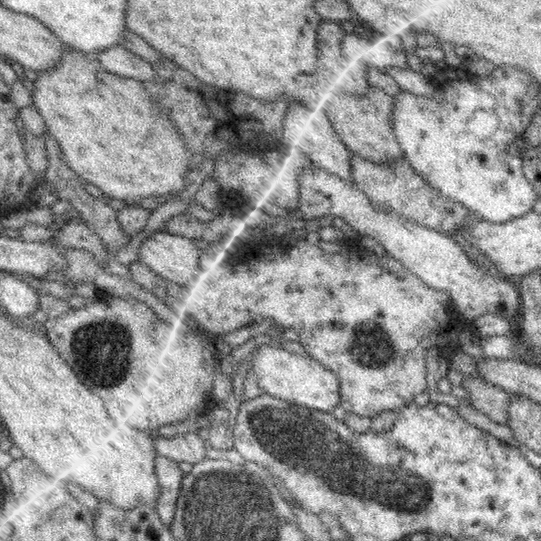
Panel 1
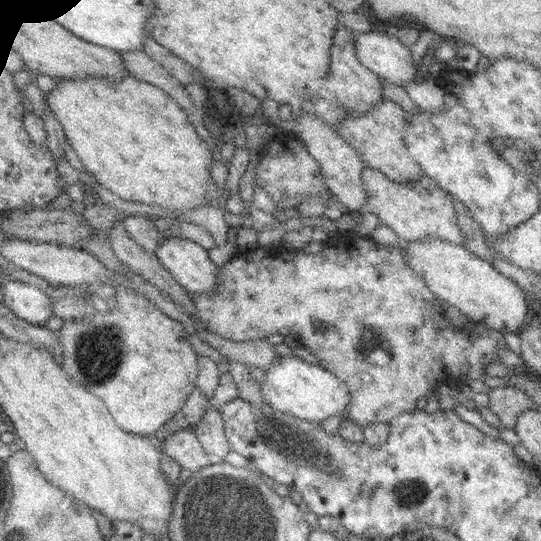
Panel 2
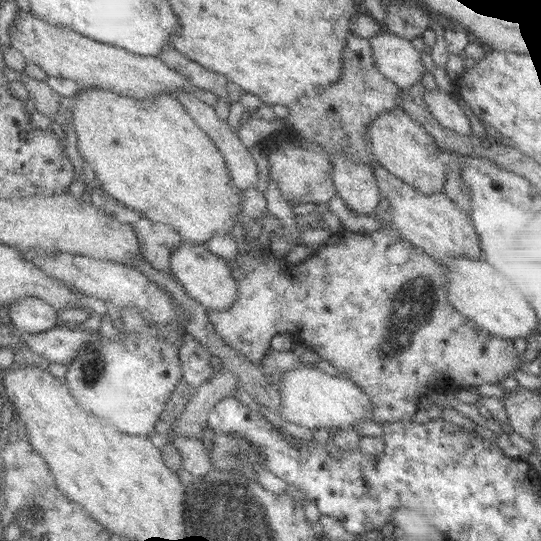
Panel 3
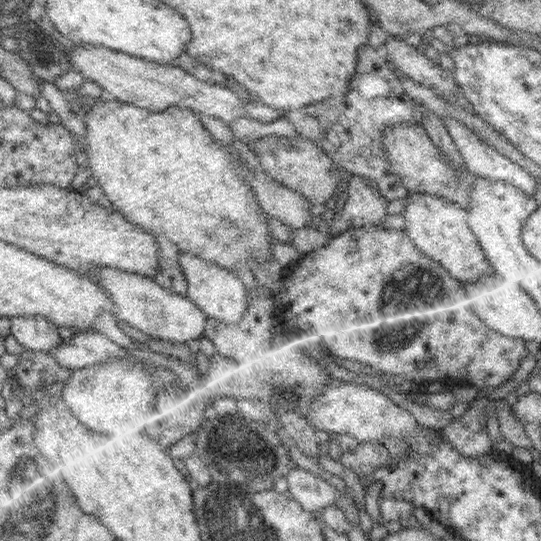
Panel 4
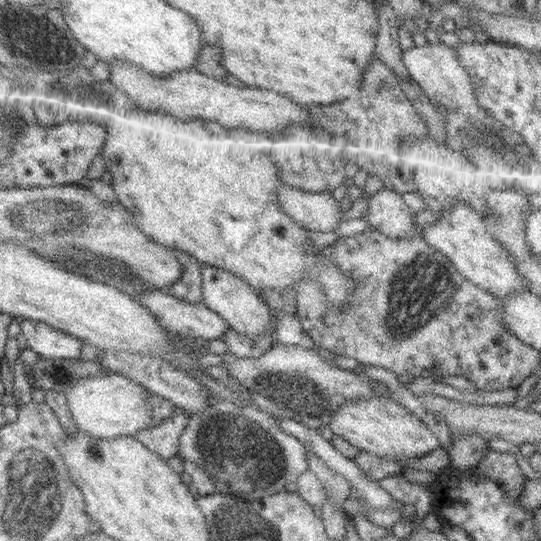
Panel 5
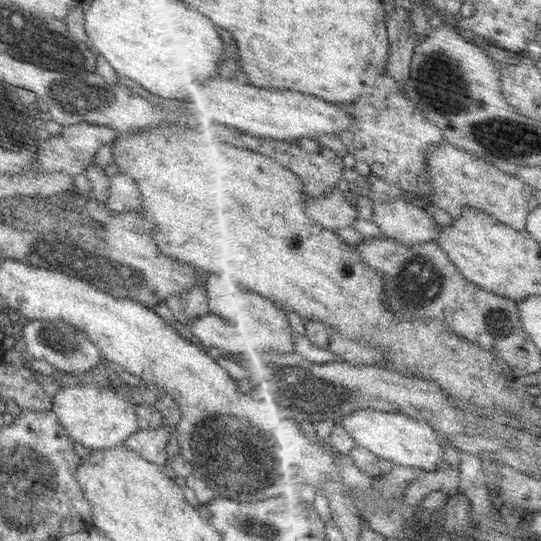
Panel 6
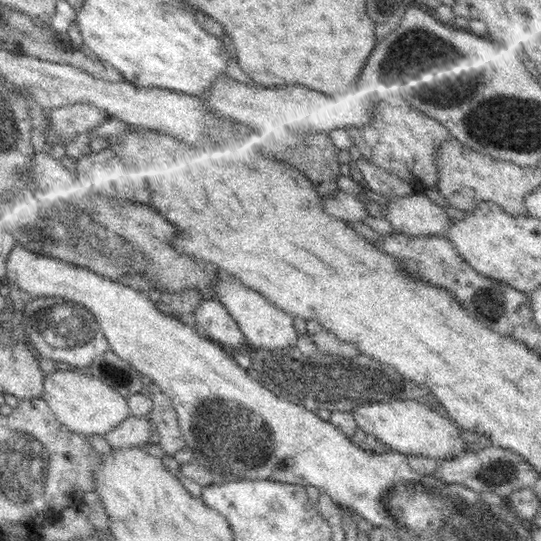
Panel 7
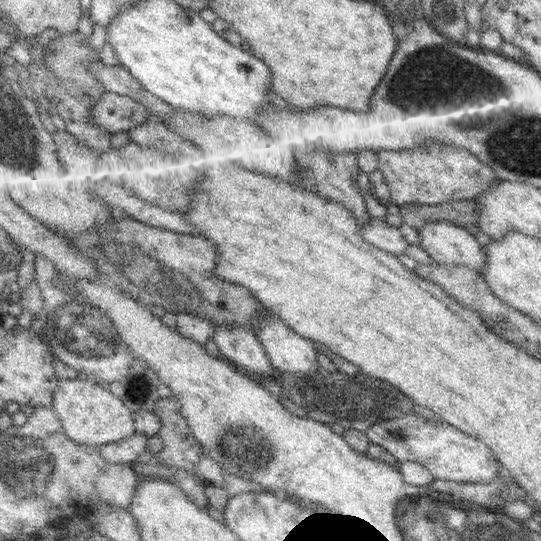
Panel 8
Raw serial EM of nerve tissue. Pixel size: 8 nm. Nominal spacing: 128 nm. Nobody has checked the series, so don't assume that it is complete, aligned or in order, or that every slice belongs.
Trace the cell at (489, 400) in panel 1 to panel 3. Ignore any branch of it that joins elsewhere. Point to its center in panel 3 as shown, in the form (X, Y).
(524, 407)

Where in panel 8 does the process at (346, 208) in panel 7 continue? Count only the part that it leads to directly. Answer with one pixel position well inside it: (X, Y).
(386, 236)

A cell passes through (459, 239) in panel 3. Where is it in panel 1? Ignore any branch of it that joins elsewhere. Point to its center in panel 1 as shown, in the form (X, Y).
(397, 188)

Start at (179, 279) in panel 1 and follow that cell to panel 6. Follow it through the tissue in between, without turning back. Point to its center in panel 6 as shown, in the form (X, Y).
(264, 326)

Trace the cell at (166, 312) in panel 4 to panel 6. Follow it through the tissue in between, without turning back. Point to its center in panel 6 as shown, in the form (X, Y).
(213, 331)

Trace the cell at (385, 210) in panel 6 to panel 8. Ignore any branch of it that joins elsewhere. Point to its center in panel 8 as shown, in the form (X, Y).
(445, 242)

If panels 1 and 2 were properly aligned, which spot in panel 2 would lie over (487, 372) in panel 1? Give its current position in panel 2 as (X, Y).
(484, 375)

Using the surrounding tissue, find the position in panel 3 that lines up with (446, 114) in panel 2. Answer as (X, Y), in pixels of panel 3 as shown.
(446, 114)

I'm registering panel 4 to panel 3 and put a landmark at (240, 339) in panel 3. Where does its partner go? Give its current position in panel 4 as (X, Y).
(237, 341)

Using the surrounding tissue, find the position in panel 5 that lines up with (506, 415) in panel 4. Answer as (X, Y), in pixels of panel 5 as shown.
(507, 417)

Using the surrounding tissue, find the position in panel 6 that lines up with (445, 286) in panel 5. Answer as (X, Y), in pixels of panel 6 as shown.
(440, 281)

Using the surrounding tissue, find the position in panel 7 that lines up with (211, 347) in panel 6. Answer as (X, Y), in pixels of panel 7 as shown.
(203, 329)

